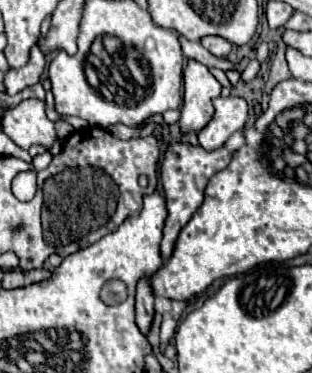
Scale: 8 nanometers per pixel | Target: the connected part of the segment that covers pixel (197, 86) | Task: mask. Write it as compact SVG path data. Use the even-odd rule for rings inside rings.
M188 60L184 68L182 116L178 120L182 134L198 132L212 120L214 116L212 100L220 96L220 88L222 86L204 64L196 60Z

